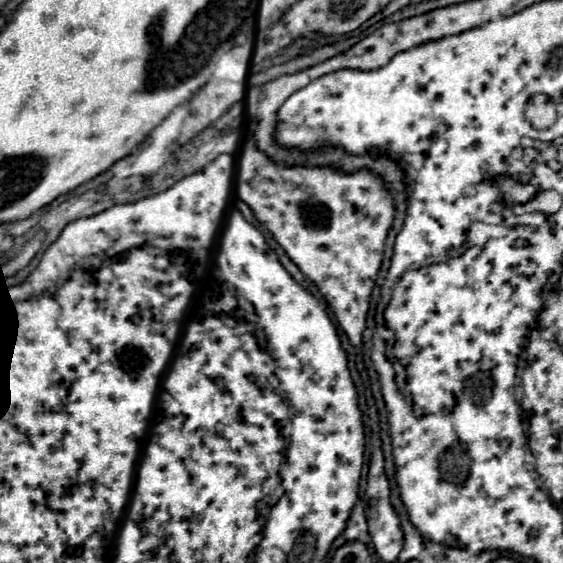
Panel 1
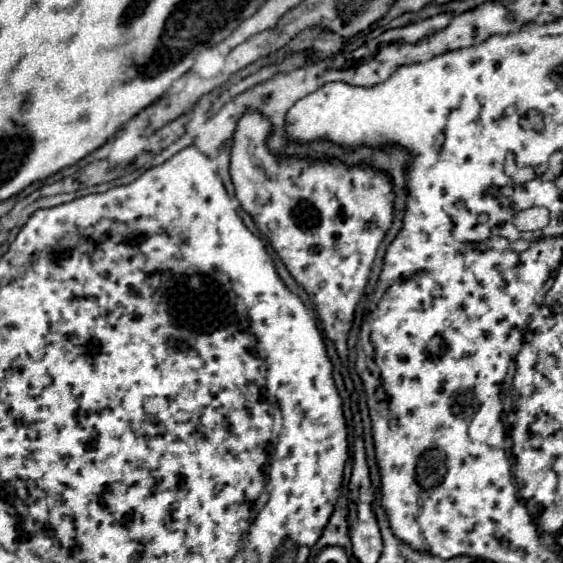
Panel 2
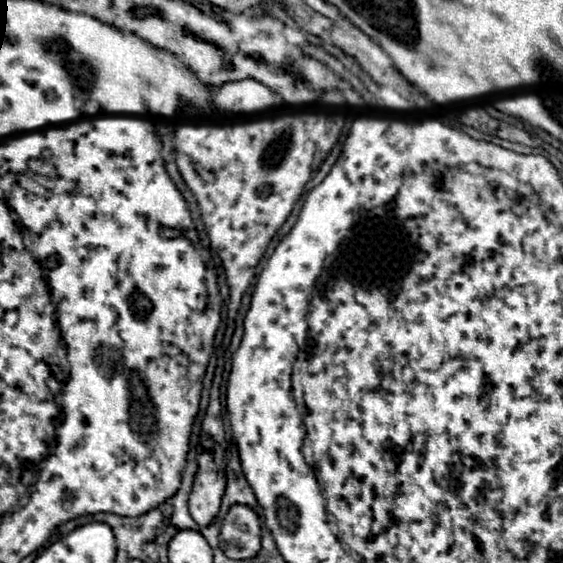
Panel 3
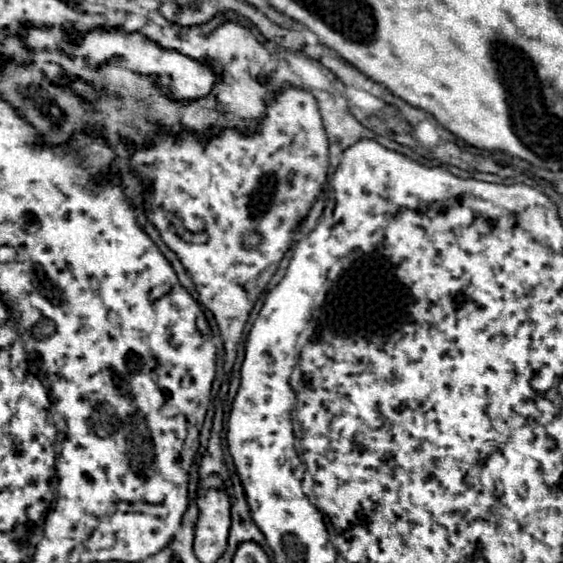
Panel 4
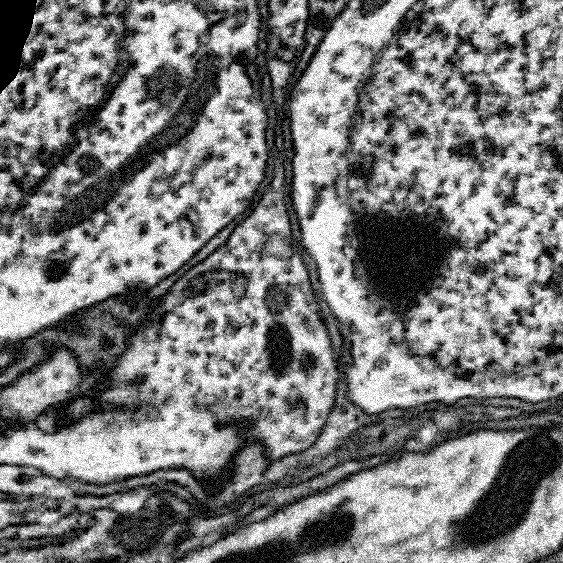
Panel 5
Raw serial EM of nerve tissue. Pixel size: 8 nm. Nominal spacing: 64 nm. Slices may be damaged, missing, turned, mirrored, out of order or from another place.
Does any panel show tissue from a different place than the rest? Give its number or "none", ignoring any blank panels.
none

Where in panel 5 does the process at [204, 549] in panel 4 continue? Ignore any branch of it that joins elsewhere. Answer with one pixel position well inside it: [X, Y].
[288, 14]

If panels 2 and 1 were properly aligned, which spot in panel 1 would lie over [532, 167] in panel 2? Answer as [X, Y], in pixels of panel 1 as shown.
[543, 154]

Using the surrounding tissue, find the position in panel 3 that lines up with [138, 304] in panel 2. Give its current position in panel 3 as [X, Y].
[435, 253]

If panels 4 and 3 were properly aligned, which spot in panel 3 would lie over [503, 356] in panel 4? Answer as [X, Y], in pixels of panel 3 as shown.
[509, 326]

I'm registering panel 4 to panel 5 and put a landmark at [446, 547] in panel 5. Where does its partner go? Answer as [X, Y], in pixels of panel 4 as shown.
[467, 22]

